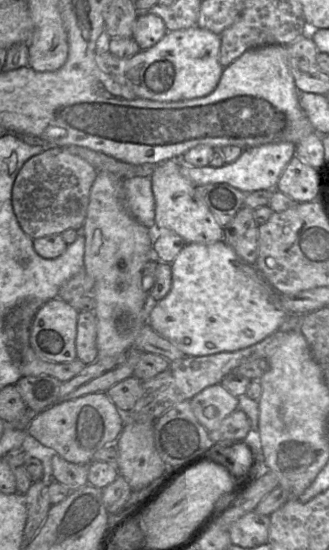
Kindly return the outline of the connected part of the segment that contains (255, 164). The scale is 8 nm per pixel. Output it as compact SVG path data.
M291 142L264 144L244 149L234 162L219 168L211 166L195 167L183 163L180 167L180 173L195 186L226 183L244 194L258 190L275 190L282 171L295 156L295 147L296 145Z

